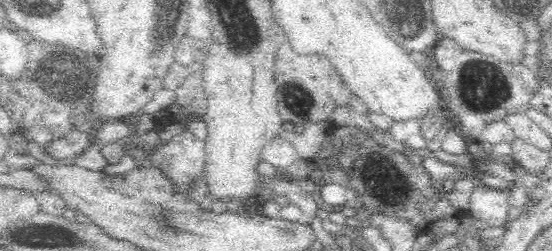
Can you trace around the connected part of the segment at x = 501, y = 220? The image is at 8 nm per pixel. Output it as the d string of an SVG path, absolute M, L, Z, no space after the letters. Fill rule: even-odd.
M479 180L475 182L470 205L465 211L491 229L507 229L511 221L508 194L504 190L488 188Z

